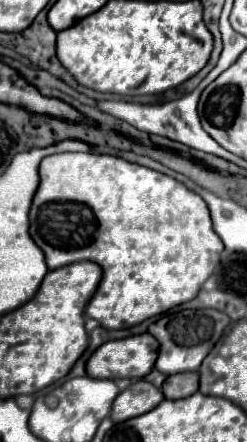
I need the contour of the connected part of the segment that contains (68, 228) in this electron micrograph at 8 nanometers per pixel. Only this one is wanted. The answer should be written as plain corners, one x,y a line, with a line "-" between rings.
94,152
52,154
42,160
40,186
30,208
30,236
44,252
50,270
80,260
90,260
102,266
104,276
86,306
86,316
110,330
136,326
196,298
202,284
218,266
220,252
224,250
220,236
212,230
212,220
202,196
166,174

